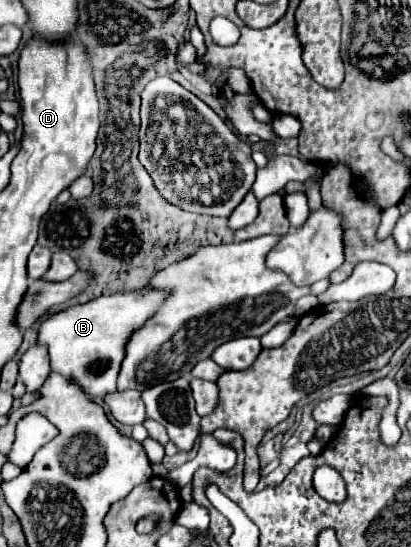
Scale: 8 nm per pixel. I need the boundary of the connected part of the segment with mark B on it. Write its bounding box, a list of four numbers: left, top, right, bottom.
[38,288,170,398]

